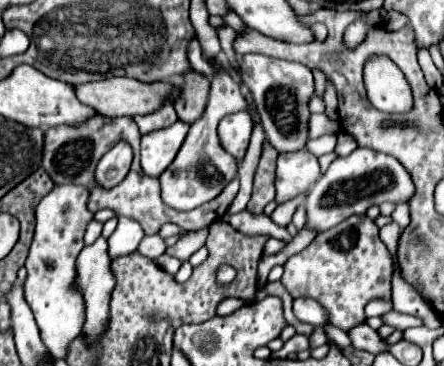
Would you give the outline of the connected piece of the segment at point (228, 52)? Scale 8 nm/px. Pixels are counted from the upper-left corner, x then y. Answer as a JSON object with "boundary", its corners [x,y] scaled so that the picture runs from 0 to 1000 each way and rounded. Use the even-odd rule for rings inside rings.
{"boundary":[[[507,68],[507,74],[493,74],[489,90],[493,90],[493,112],[498,112],[498,134],[507,145],[507,161],[511,167],[534,167],[534,150],[525,145],[525,128],[520,128],[525,101],[529,101],[529,85],[516,68]]]}

